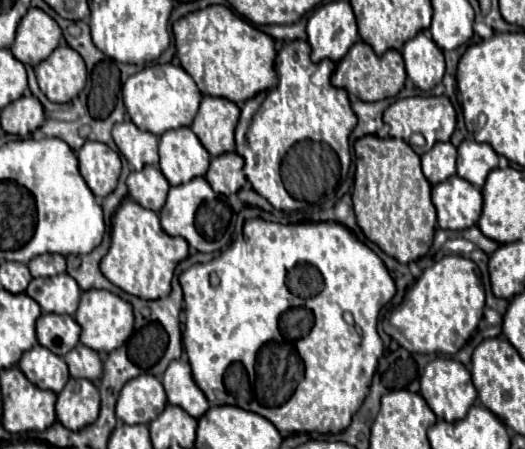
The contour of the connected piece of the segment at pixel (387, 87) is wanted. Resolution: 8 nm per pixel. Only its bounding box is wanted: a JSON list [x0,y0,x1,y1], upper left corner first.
[332,41,406,101]

